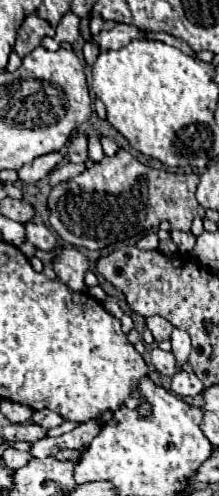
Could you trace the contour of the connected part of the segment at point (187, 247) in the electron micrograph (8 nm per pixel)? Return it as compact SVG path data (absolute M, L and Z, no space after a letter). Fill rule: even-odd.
M171 231L171 239L177 243L181 255L191 255L193 245L195 245L195 235L193 233L183 233L183 231Z

